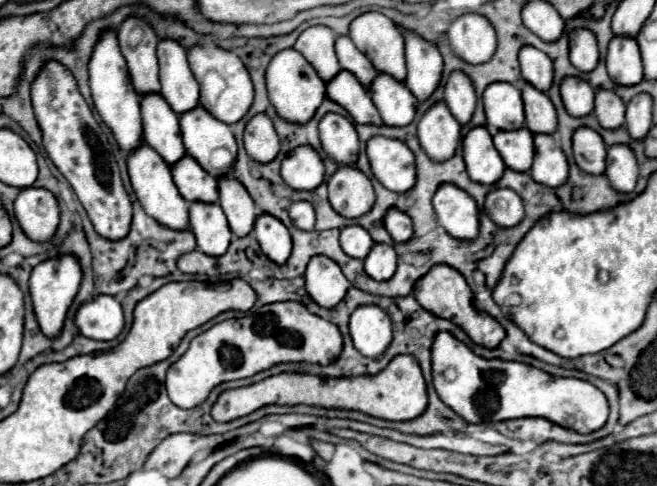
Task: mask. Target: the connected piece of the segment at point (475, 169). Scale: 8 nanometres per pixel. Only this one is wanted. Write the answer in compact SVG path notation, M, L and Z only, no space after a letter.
M475 126L463 138L463 158L467 174L479 184L495 184L505 170L505 162L497 148L493 148L491 134L485 126Z

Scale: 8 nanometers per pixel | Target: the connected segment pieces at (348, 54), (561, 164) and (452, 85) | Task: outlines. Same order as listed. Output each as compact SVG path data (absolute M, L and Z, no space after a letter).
M339 36L335 40L335 52L341 68L353 72L365 88L373 82L373 78L377 76L377 70L373 68L369 58L353 44L353 40L349 40L349 36Z
M533 134L535 158L531 166L531 176L539 184L549 184L551 188L565 184L567 180L567 158L553 134Z
M453 70L445 84L445 102L451 114L459 120L459 124L467 124L475 110L475 88L469 76L461 70Z

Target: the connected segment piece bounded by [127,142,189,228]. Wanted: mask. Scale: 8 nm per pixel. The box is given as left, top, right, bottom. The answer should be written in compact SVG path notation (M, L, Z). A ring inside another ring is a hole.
M141 142L135 150L127 156L127 168L131 176L133 190L137 194L137 200L141 200L141 206L149 216L153 216L159 224L165 224L167 228L187 228L189 226L189 202L183 200L183 196L177 192L177 186L173 184L171 170L167 162L145 142Z

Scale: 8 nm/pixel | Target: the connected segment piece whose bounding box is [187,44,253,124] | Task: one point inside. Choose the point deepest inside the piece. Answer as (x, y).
(233, 103)

